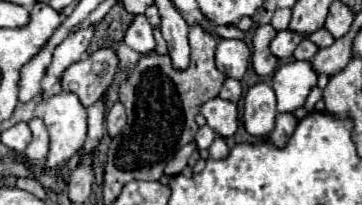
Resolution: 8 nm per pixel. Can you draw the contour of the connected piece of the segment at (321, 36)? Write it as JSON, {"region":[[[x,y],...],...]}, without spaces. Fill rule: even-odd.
{"region":[[[318,29],[318,31],[314,31],[314,33],[310,33],[308,35],[308,39],[310,41],[314,41],[318,47],[328,47],[328,45],[332,45],[334,43],[334,37],[332,37],[332,33],[328,31],[328,29]]]}

